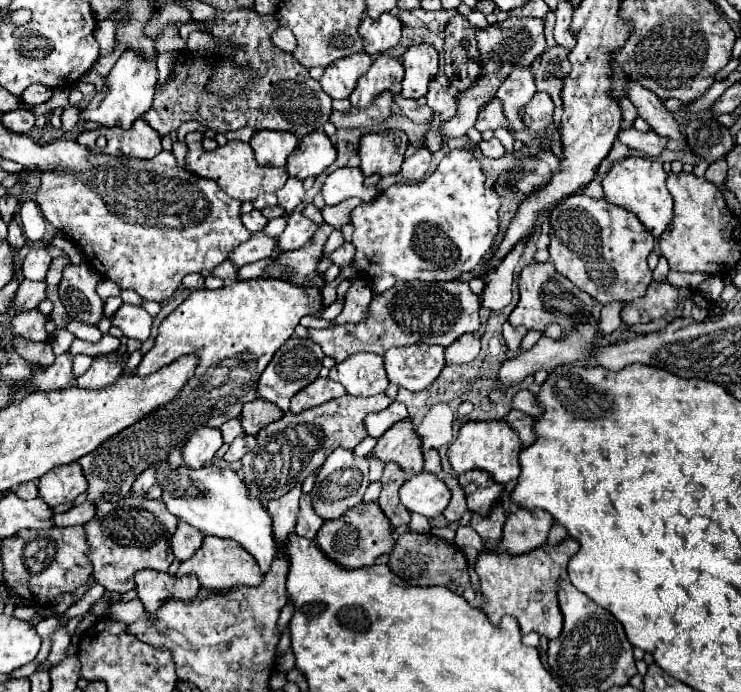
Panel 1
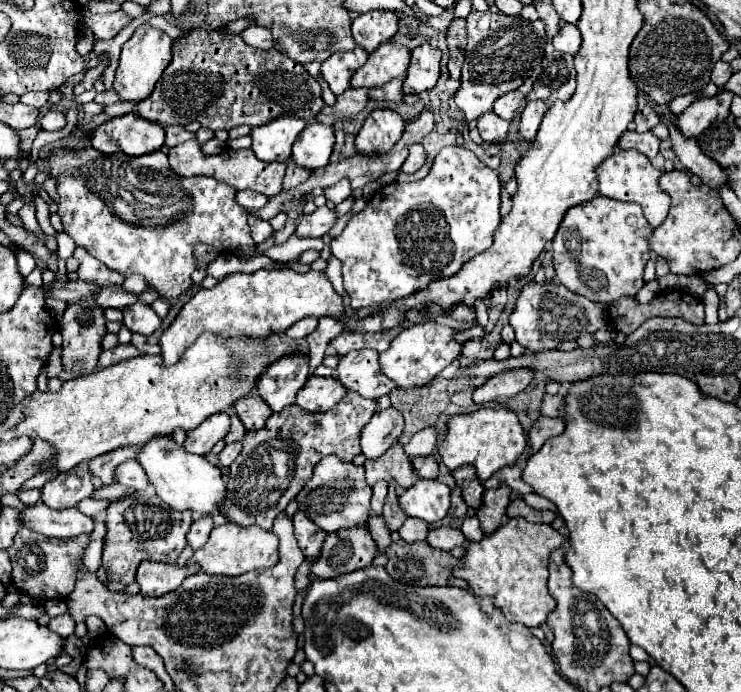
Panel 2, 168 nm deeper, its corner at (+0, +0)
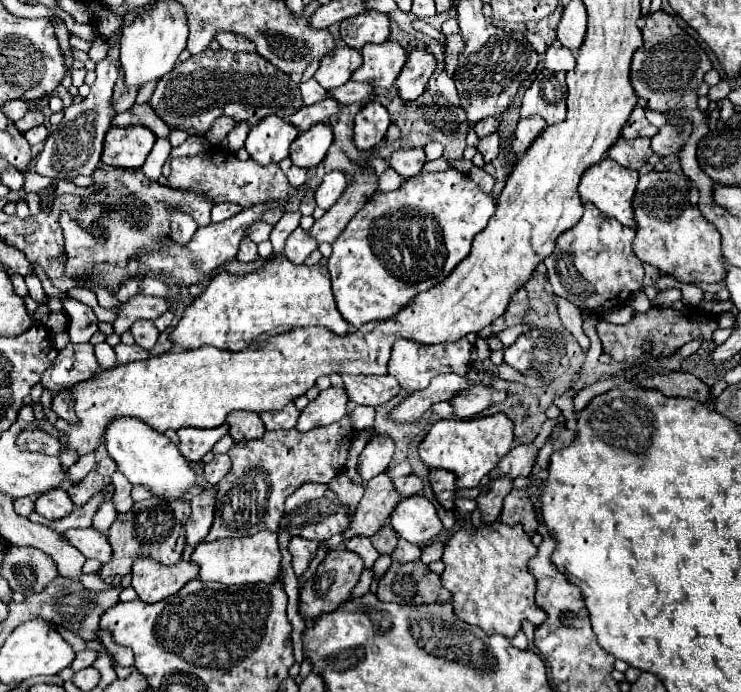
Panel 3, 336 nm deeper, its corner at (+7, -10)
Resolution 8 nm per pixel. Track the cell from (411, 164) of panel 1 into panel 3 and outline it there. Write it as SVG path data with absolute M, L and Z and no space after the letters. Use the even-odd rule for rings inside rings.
M401 148L393 152L389 158L391 168L399 172L403 178L413 178L423 170L423 164L427 162L423 148Z

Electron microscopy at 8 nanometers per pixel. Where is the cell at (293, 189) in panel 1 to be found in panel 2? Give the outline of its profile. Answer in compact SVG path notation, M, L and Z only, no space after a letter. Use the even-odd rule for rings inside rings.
M288 160L288 168L286 168L286 176L284 176L284 184L282 184L282 188L288 190L288 188L296 188L296 186L300 186L304 180L308 180L310 174L312 174L312 172L310 172L308 168L302 168L302 166L294 164L292 160Z

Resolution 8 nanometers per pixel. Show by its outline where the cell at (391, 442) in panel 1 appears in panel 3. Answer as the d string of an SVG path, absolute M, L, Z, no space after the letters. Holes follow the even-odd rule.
M387 472L371 478L365 484L365 496L357 506L357 514L351 520L349 530L343 534L343 542L351 540L353 536L371 538L377 534L389 522L389 514L399 500L401 496L395 492Z

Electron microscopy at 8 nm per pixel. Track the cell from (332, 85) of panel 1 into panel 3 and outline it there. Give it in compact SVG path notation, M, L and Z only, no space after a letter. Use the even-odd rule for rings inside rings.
M339 44L321 60L321 66L313 78L325 90L331 90L331 88L343 86L351 78L351 74L361 66L361 62L363 60L361 60L359 50L353 50L349 46Z

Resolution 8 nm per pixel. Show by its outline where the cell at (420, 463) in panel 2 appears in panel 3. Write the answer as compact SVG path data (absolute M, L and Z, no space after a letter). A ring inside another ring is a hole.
M409 474L409 476L403 476L403 478L393 480L393 486L395 486L395 490L397 490L403 498L409 498L409 496L415 496L415 494L421 492L423 482L421 482L415 474Z

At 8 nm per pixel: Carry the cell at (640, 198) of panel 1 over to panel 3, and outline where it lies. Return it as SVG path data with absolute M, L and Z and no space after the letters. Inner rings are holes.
M603 158L601 162L593 164L591 168L585 170L581 184L579 184L579 196L585 202L595 204L603 214L609 214L611 218L619 220L623 226L631 226L635 228L635 220L633 220L633 194L637 188L637 180L639 180L639 172L625 168L617 162L613 162L611 158Z

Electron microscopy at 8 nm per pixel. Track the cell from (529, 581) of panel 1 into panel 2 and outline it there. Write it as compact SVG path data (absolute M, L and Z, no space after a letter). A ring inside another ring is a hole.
M524 518L508 520L494 534L480 542L468 542L464 566L454 570L456 578L464 578L476 596L492 596L494 606L500 608L510 622L520 622L528 628L538 628L554 612L556 602L548 592L548 562L550 554L568 538L550 524L536 524Z

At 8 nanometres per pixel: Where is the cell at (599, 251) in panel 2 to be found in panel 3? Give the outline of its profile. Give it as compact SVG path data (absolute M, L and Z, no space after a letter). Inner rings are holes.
M585 202L583 208L585 214L579 224L559 236L553 254L547 256L543 264L547 266L547 278L557 296L567 298L581 310L587 308L603 314L611 308L623 306L637 290L641 290L643 264L631 248L635 238L633 228L601 214L593 204Z

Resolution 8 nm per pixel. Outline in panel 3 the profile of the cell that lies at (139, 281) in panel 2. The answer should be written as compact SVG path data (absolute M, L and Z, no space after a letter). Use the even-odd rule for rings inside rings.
M141 280L141 290L143 290L143 294L151 294L151 296L167 296L169 294L169 286L159 280Z

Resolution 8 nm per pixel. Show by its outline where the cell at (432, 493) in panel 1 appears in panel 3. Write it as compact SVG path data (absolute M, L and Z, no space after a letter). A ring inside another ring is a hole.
M425 496L403 498L391 512L391 526L399 538L417 546L429 544L443 528L435 506Z

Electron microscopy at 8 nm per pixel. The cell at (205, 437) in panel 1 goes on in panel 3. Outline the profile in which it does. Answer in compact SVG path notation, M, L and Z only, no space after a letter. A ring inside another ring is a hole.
M223 424L219 428L181 428L177 430L179 434L179 452L189 460L189 462L199 462L219 440L229 432L229 426Z

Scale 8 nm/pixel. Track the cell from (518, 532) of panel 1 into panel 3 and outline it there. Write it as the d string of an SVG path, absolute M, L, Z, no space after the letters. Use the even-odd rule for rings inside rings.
M513 490L503 504L503 512L501 512L501 522L515 526L515 524L523 524L525 532L529 536L533 536L537 532L537 514L535 514L535 504L529 496L527 490Z

